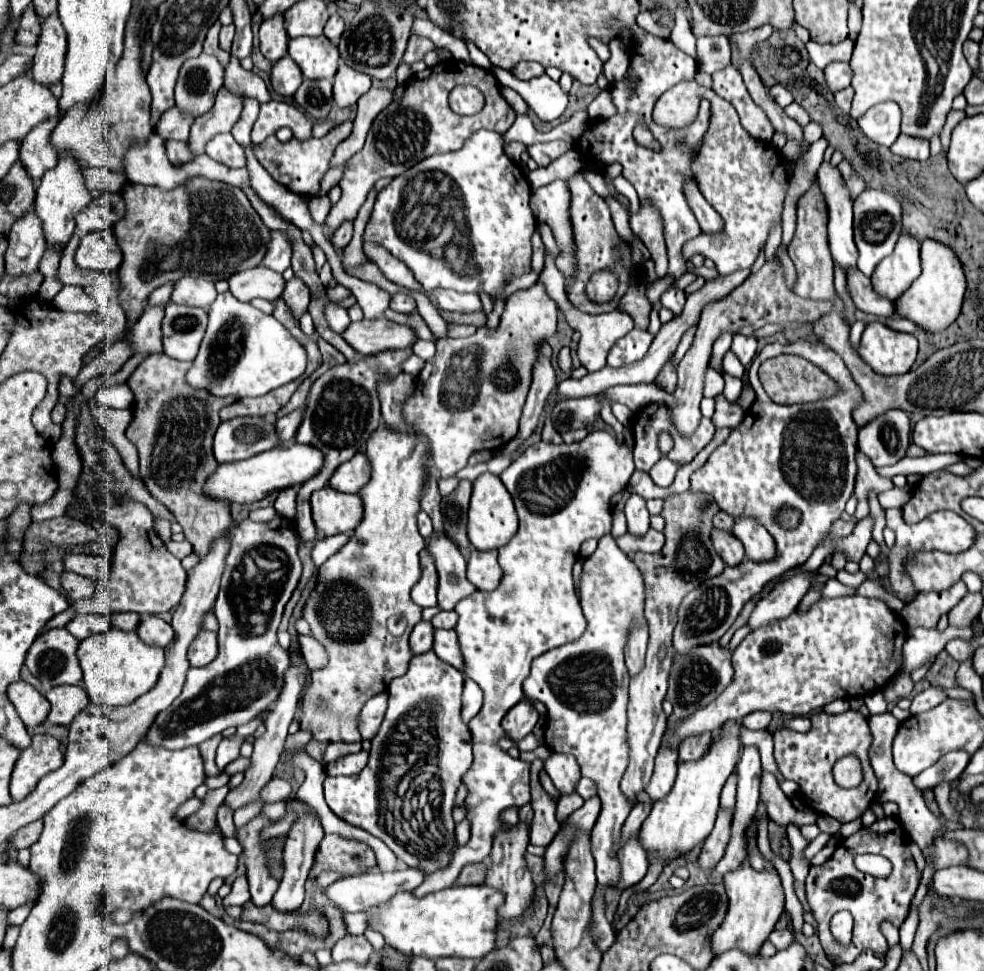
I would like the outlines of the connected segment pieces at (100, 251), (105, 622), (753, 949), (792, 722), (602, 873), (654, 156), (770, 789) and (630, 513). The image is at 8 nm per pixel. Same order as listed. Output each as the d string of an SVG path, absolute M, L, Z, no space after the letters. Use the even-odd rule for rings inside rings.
M113 231L87 233L75 253L75 263L81 269L95 269L103 273L115 273L121 265L121 249L115 241Z
M79 615L67 625L67 631L71 635L75 635L77 639L87 639L91 635L107 633L109 629L111 629L109 619L105 619L101 615Z
M747 851L739 869L729 871L723 877L723 885L725 885L727 897L729 897L729 911L725 915L723 925L713 933L711 945L713 945L715 955L729 951L733 947L737 947L749 955L759 953L763 941L769 937L777 919L781 917L783 907L785 907L785 895L783 895L781 879L779 879L779 873L775 871L773 863L771 861L765 861L765 863L767 865L763 871L753 869L749 863L749 851Z
M793 717L793 719L787 719L785 725L787 725L789 729L793 729L793 731L801 731L801 733L811 729L811 721L809 721L809 717Z
M615 539L599 541L593 555L583 563L581 575L581 607L587 617L587 631L575 643L555 647L539 655L531 663L531 673L523 681L523 693L547 707L545 745L551 751L575 755L581 775L599 787L601 813L591 831L591 851L597 865L597 887L591 911L591 937L599 951L607 951L615 937L613 927L605 919L605 891L619 879L617 839L631 811L631 803L623 799L619 789L627 767L627 699L629 673L623 663L623 647L637 625L645 623L643 613L645 583L635 563L619 551Z
M617 21L611 23L611 27L617 29L617 33L625 33L631 31L635 35L635 45L633 45L633 55L631 55L631 73L637 75L637 87L631 89L627 77L611 87L611 95L613 95L613 103L617 107L617 115L599 123L589 123L587 131L581 135L579 139L579 151L589 157L595 159L599 163L613 163L619 161L623 165L623 177L635 187L635 191L639 193L639 199L653 199L655 207L661 211L663 217L663 227L665 227L665 241L667 241L667 255L669 255L669 269L667 269L667 277L671 277L671 285L667 287L667 291L661 295L661 305L671 309L673 315L679 315L679 311L683 311L683 303L687 299L685 291L679 291L675 287L675 281L687 271L687 259L683 257L683 245L697 237L701 233L699 223L693 215L693 211L689 209L685 195L683 195L683 181L685 177L693 179L691 173L691 161L697 155L703 135L709 127L709 101L701 99L699 105L699 115L697 119L683 129L669 129L669 127L661 127L657 123L651 121L651 111L655 101L667 91L671 89L675 83L679 81L687 81L693 79L697 73L697 61L683 53L681 49L677 49L671 41L653 37L649 33L645 33L641 27L631 25L631 27L619 27ZM643 123L653 137L661 143L661 151L655 153L651 149L645 149L641 145L635 143L633 139L633 129L635 125Z
M763 773L761 799L767 805L769 819L775 821L779 827L787 827L789 823L793 823L797 827L803 827L803 825L811 825L811 823L817 821L815 813L799 811L791 805L791 801L785 797L781 787L777 785L777 779L771 773Z
M631 493L631 497L625 503L625 515L627 515L627 527L633 535L645 535L649 529L649 511L645 507L645 499L637 493Z

